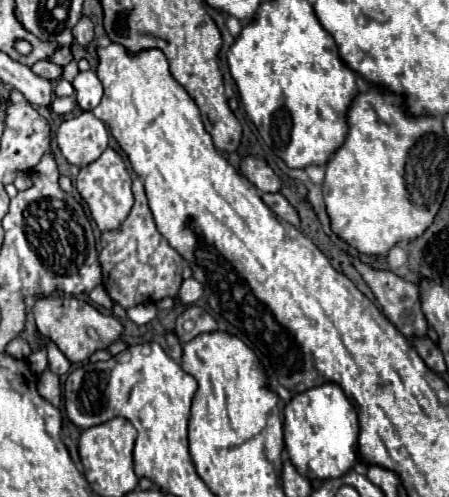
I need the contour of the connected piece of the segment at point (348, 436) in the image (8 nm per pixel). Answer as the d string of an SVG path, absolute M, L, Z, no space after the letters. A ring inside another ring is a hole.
M326 382L292 396L284 408L284 442L296 470L310 480L344 476L358 460L358 416L340 386Z

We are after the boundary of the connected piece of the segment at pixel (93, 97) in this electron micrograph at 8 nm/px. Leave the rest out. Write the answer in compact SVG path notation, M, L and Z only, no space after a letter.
M88 70L88 72L80 72L72 86L76 88L76 100L80 102L82 110L92 110L100 104L102 100L102 82L98 80L98 76Z

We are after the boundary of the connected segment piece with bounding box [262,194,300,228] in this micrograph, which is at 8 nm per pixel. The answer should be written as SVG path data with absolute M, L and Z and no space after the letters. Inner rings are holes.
M262 194L262 200L286 222L294 224L296 228L300 228L300 216L296 212L296 208L282 196L282 194Z

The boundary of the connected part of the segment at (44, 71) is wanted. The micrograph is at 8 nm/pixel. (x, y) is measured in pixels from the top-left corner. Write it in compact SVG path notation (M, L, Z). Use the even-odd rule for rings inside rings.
M40 60L40 62L36 62L36 64L32 66L32 72L34 72L34 74L40 74L42 78L52 80L52 78L60 78L62 68L60 68L60 66L56 66L56 64L52 64L52 62Z

